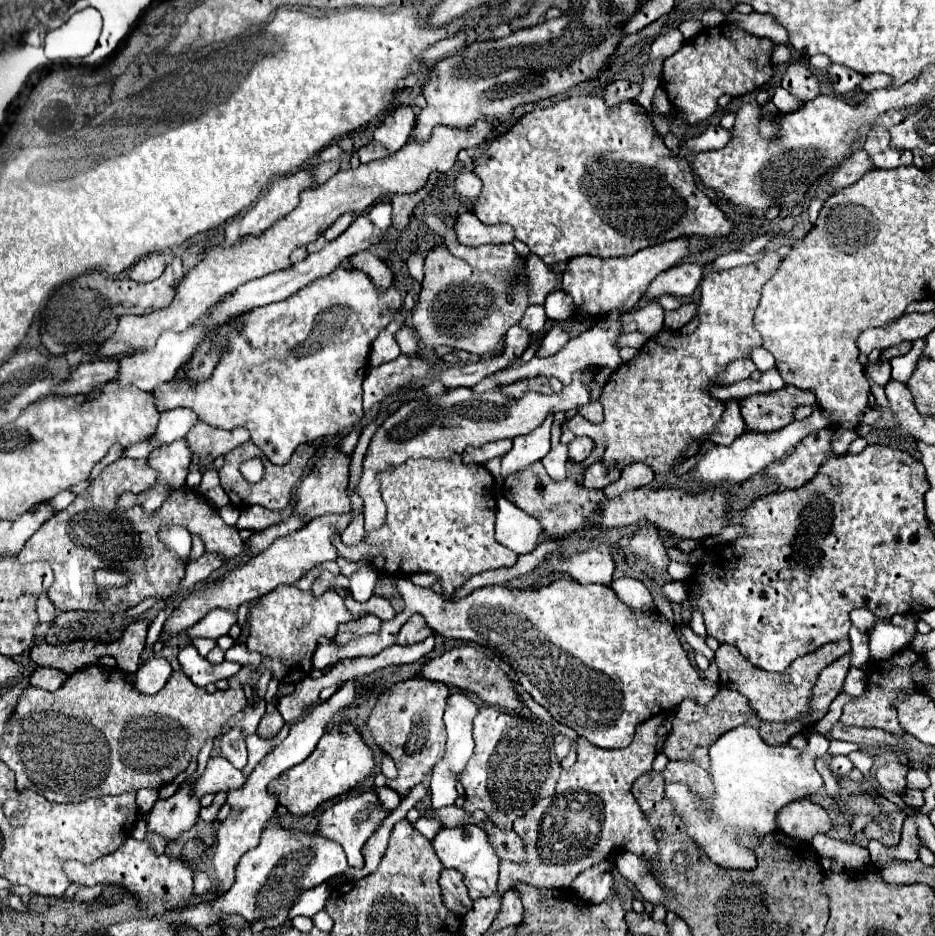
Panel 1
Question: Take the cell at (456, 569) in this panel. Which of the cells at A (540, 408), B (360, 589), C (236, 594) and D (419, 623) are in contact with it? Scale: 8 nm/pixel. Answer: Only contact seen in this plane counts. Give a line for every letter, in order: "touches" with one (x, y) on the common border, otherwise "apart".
A: touches (396, 467)
B: touches (373, 567)
C: touches (335, 544)
D: apart

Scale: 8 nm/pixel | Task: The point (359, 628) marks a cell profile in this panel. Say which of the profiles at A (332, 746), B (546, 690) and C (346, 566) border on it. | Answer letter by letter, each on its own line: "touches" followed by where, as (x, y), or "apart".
A: apart
B: touches (358, 636)
C: apart

